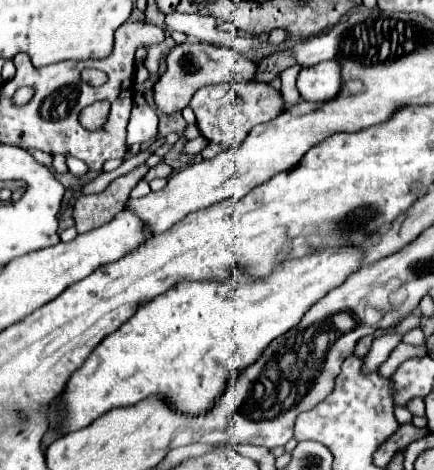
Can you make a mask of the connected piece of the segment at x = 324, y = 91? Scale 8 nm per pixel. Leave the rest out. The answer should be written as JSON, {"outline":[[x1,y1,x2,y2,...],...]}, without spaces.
{"outline":[[321,62,311,68,303,68,297,78,297,90,301,100,323,102,337,96,339,70,335,62]]}

